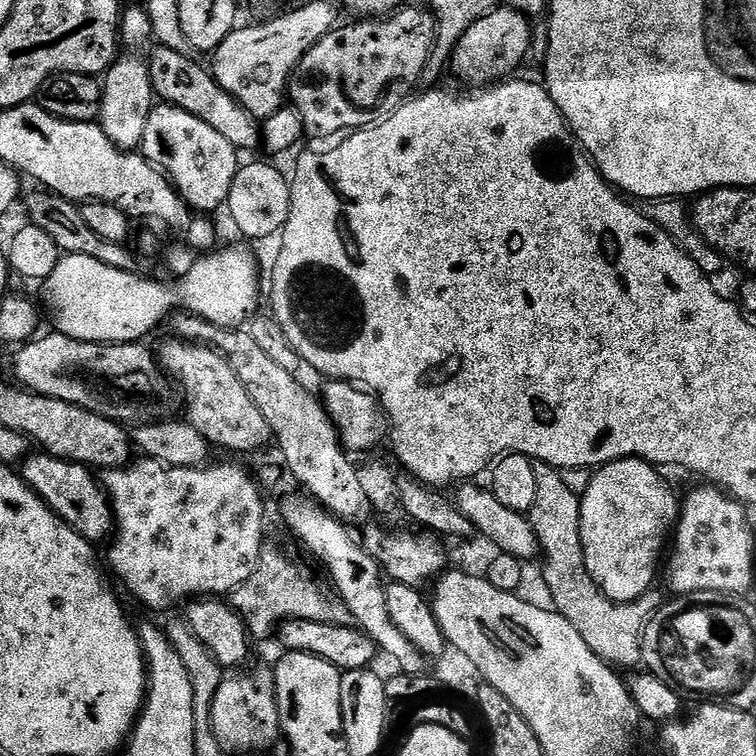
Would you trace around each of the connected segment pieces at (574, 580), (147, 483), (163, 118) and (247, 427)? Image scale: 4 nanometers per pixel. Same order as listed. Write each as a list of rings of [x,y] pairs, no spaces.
[[[534,463],[534,478],[538,478],[538,492],[534,494],[534,506],[530,513],[532,529],[536,535],[539,551],[544,552],[542,567],[546,583],[550,588],[556,604],[556,611],[570,622],[570,626],[582,635],[582,640],[599,657],[618,668],[622,666],[637,667],[643,661],[643,638],[645,626],[650,618],[666,602],[666,596],[651,588],[644,592],[640,598],[630,603],[618,603],[609,600],[586,570],[584,551],[582,550],[582,530],[580,529],[580,502],[585,490],[589,488],[592,481],[593,471],[588,468],[563,468],[560,471],[552,468],[549,464]]]
[[[147,458],[138,460],[123,468],[109,468],[102,476],[102,487],[112,502],[114,513],[114,535],[110,540],[112,549],[108,552],[108,560],[112,563],[113,570],[116,571],[117,577],[115,576],[115,579],[117,581],[120,579],[132,591],[133,598],[141,600],[148,608],[172,608],[175,604],[180,603],[183,605],[185,601],[197,594],[204,598],[224,598],[235,588],[242,586],[242,582],[246,582],[246,578],[250,578],[250,574],[254,574],[260,556],[266,547],[266,541],[264,541],[264,496],[260,493],[261,485],[259,483],[256,485],[242,469],[235,468],[232,464],[224,464],[221,468],[208,468],[209,466],[179,468]]]
[[[157,103],[150,118],[146,118],[142,155],[180,189],[180,196],[193,210],[212,214],[215,208],[223,209],[227,205],[238,167],[238,149],[226,142],[214,126],[206,126],[202,118],[174,104]]]
[[[168,338],[158,348],[161,368],[178,385],[182,400],[188,403],[188,423],[208,440],[213,449],[225,448],[228,452],[256,452],[272,440],[270,426],[262,418],[262,410],[254,406],[254,398],[246,394],[246,386],[238,382],[238,374],[230,362],[207,344],[190,344],[187,340]]]

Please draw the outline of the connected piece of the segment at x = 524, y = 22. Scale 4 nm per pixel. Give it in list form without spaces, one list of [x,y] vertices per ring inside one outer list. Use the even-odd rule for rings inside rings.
[[[499,7],[486,14],[456,44],[450,57],[450,72],[453,72],[464,86],[492,86],[503,82],[513,75],[512,72],[528,56],[532,44],[532,28],[529,17],[516,12],[513,8]]]

